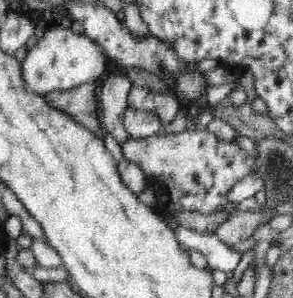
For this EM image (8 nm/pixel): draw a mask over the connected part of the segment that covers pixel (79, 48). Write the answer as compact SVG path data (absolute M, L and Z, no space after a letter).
M58 23L46 30L46 35L27 50L21 62L23 80L28 91L45 96L50 91L66 91L86 82L97 83L109 60L94 40L72 32L68 25Z

